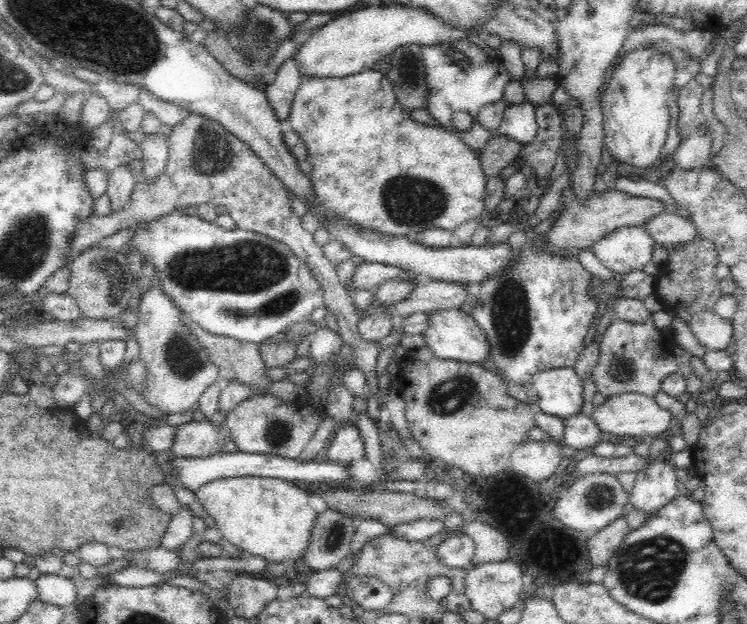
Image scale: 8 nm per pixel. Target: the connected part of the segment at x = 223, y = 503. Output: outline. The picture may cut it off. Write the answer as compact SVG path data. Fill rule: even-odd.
M236 476L210 480L196 490L195 495L195 499L204 507L204 511L215 521L215 528L223 539L249 555L262 556L265 560L280 563L287 559L298 560L307 550L317 513L308 506L306 491L296 484L270 477Z

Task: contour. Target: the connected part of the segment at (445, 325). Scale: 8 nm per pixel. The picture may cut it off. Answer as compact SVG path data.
M443 309L428 314L428 324L422 330L422 337L425 346L437 359L463 360L477 364L488 360L488 341L484 338L484 331L480 330L473 315L465 314L461 309Z

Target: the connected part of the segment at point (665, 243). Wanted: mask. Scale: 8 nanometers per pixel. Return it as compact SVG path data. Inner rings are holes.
M666 211L648 216L640 227L644 227L650 233L652 240L664 248L672 248L674 244L684 244L688 240L694 240L696 238L694 234L698 234L697 226L692 220Z

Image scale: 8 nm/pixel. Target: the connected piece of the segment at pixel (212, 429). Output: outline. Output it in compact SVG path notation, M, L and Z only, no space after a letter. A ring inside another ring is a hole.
M188 421L176 426L167 456L204 458L220 452L228 440L228 431L224 425L216 427L210 421Z

